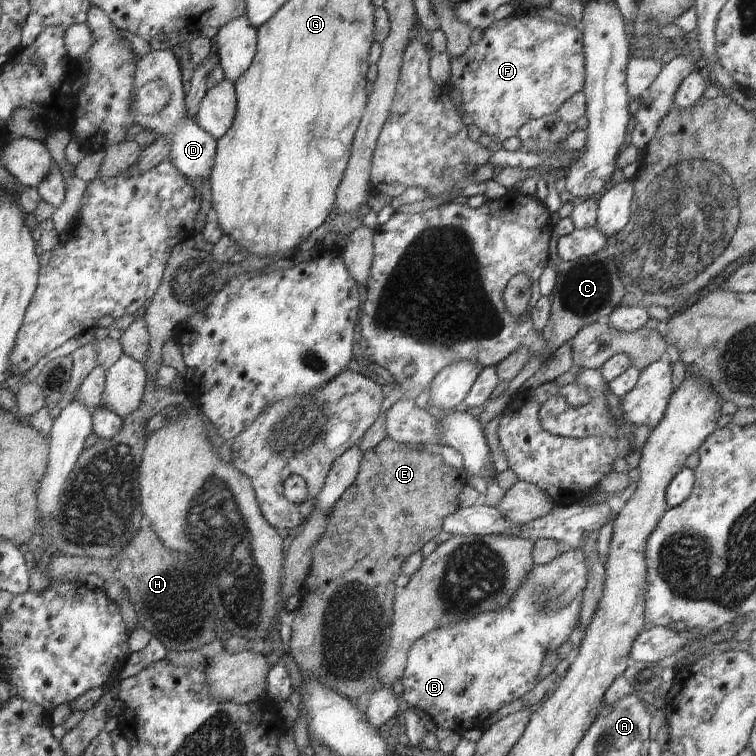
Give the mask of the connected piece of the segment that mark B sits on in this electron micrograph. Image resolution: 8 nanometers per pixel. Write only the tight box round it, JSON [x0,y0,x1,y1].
[400,547,588,735]

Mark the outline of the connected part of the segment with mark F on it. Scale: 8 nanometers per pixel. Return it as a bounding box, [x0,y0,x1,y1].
[450,12,586,142]

